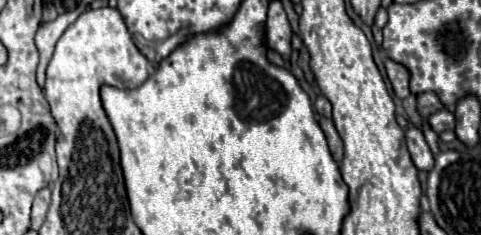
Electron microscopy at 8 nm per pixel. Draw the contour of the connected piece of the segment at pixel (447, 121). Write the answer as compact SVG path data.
M438 110L436 114L430 116L430 126L434 128L434 132L444 132L444 130L454 130L456 128L456 116L450 110Z

